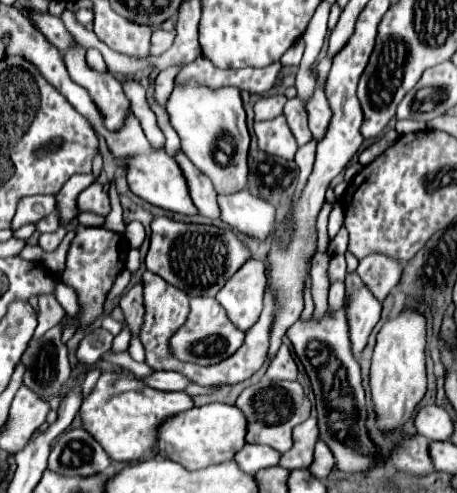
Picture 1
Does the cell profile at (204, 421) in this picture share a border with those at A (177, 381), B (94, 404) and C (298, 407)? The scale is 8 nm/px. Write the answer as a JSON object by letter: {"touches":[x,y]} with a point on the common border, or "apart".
{"A":"apart","B":{"touches":[166,418]},"C":{"touches":[245,422]}}

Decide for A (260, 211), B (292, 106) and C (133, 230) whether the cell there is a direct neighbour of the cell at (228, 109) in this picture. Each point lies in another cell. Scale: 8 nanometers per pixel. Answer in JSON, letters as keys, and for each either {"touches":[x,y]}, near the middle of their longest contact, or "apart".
{"A":{"touches":[230,193]},"B":"apart","C":"apart"}

